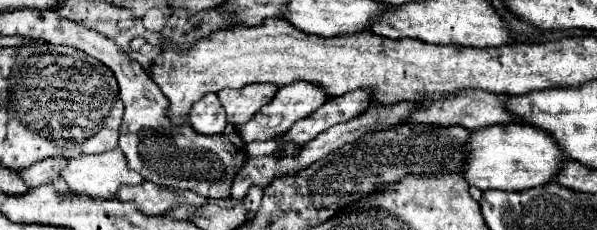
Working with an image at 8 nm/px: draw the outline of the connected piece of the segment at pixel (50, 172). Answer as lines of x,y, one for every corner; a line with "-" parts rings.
46,158
42,162
36,162
32,164
30,168
26,170
20,170
20,176
22,180
30,186
30,188
36,188
36,186
42,186
42,184
52,184
54,178
60,176
60,170
64,170
68,160
64,158

